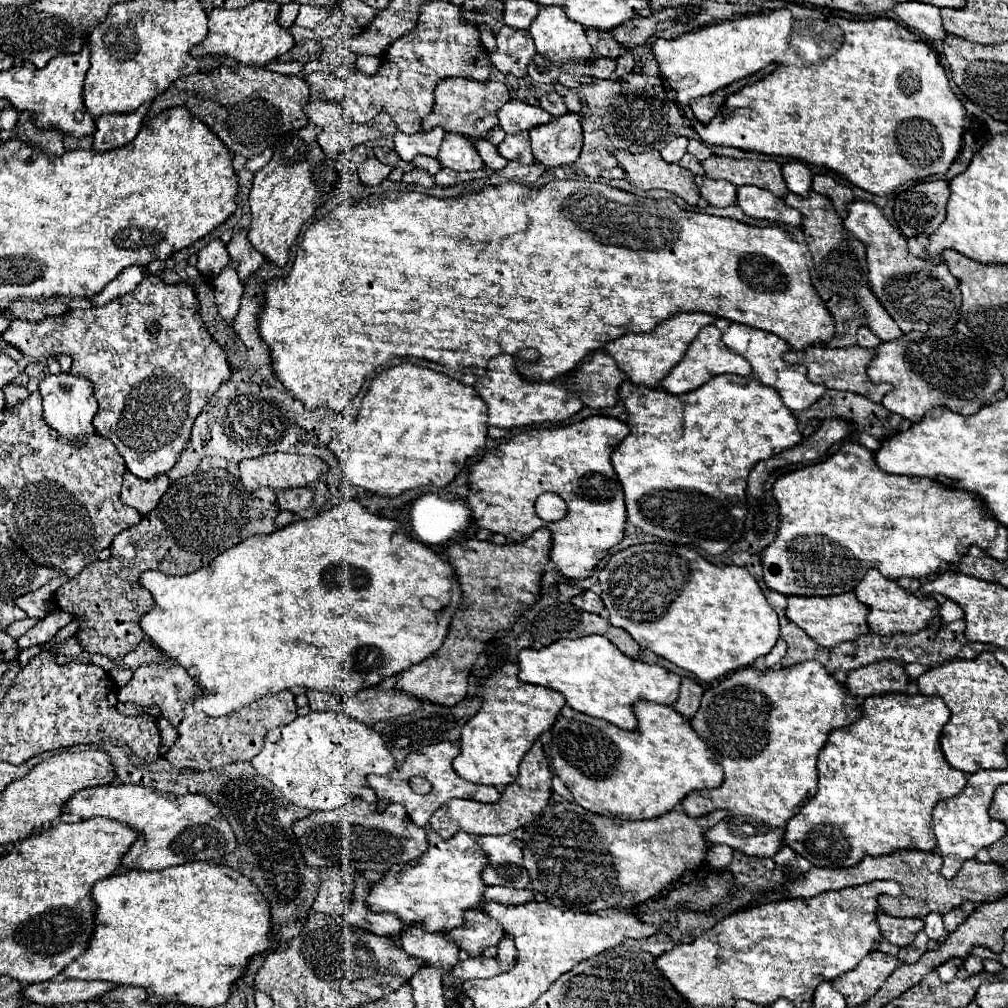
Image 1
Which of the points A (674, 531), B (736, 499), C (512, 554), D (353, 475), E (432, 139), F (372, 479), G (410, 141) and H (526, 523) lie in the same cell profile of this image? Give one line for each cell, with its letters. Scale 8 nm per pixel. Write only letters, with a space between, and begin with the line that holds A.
A B
C
D F
E G
H

